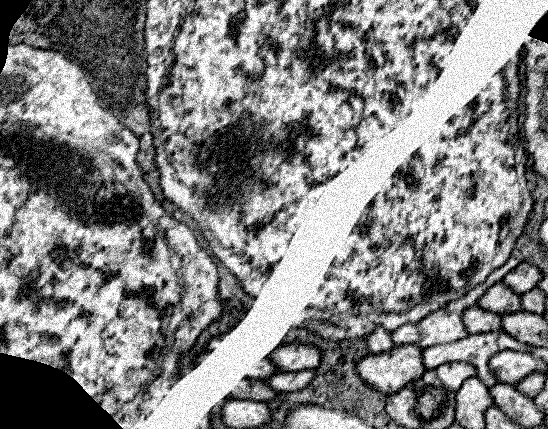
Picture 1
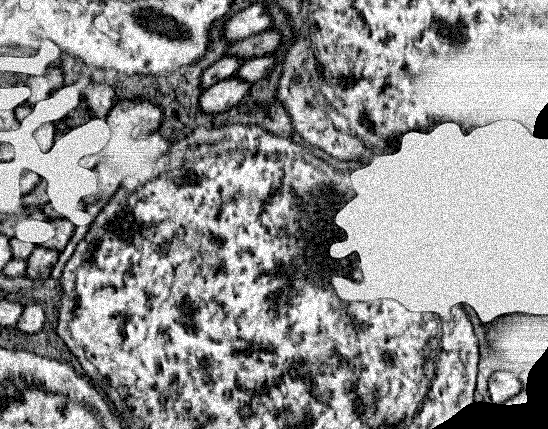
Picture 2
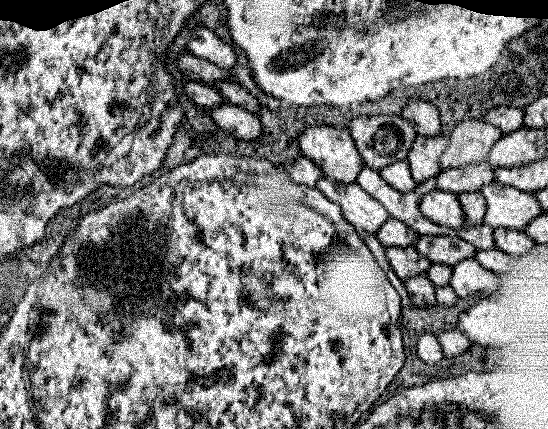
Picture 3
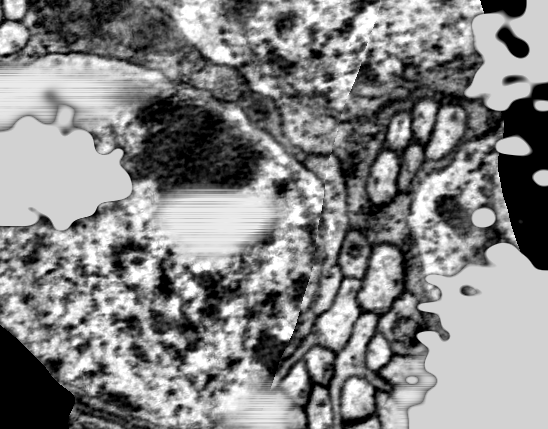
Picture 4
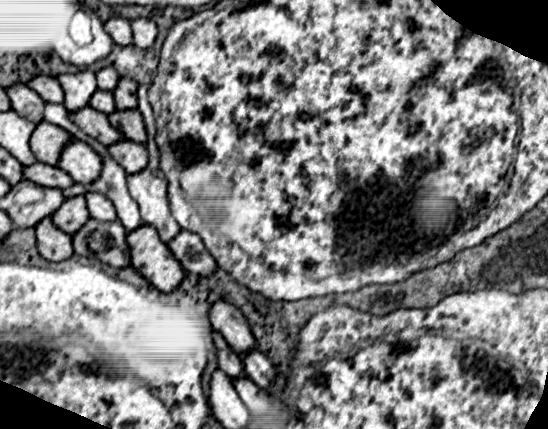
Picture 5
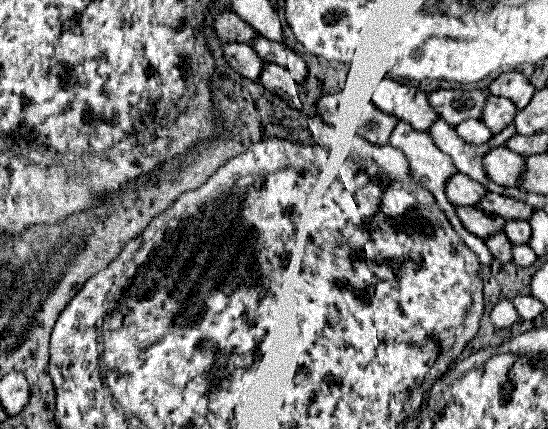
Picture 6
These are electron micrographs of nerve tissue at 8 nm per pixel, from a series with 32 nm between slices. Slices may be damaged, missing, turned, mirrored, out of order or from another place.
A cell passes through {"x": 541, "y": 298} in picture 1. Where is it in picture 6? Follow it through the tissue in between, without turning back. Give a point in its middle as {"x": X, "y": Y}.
{"x": 518, "y": 232}

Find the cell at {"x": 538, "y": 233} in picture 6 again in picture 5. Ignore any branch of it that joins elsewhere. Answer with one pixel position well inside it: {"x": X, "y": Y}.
{"x": 77, "y": 89}

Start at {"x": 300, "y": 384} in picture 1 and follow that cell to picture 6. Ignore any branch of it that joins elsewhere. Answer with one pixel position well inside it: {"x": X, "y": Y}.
{"x": 270, "y": 52}

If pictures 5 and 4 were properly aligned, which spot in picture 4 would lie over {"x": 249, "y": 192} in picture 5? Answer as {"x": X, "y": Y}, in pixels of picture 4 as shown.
{"x": 263, "y": 279}

